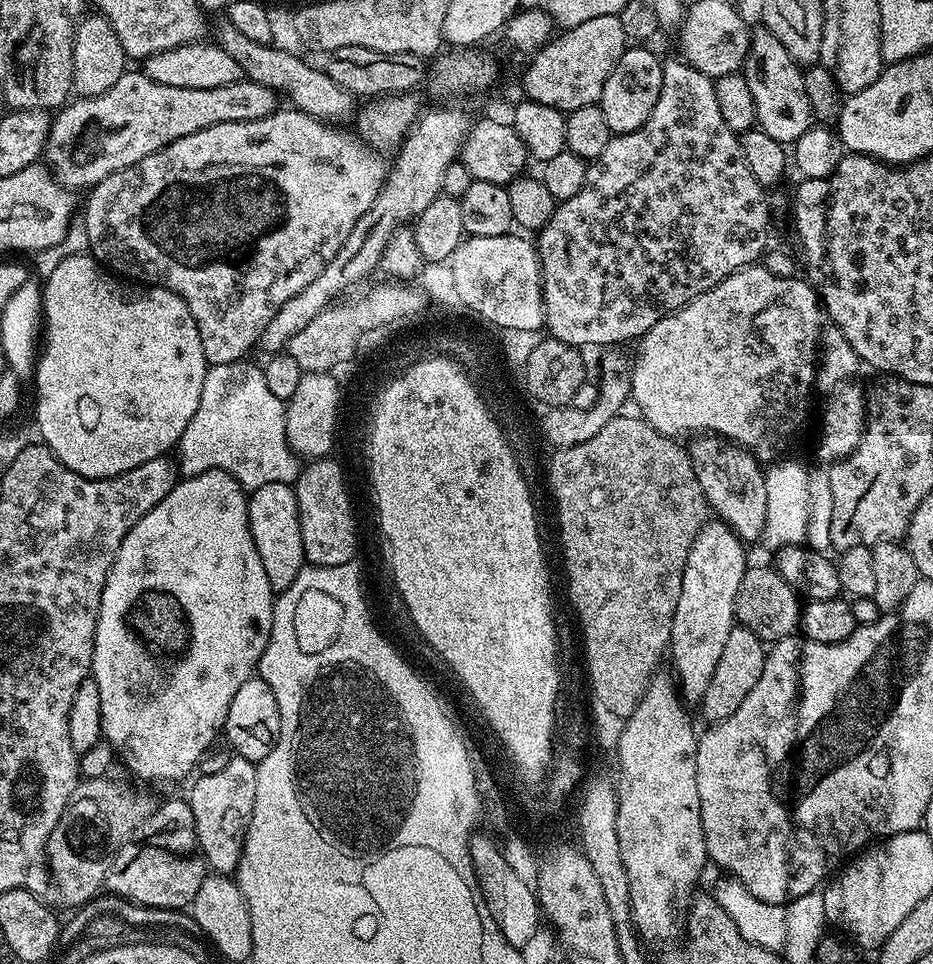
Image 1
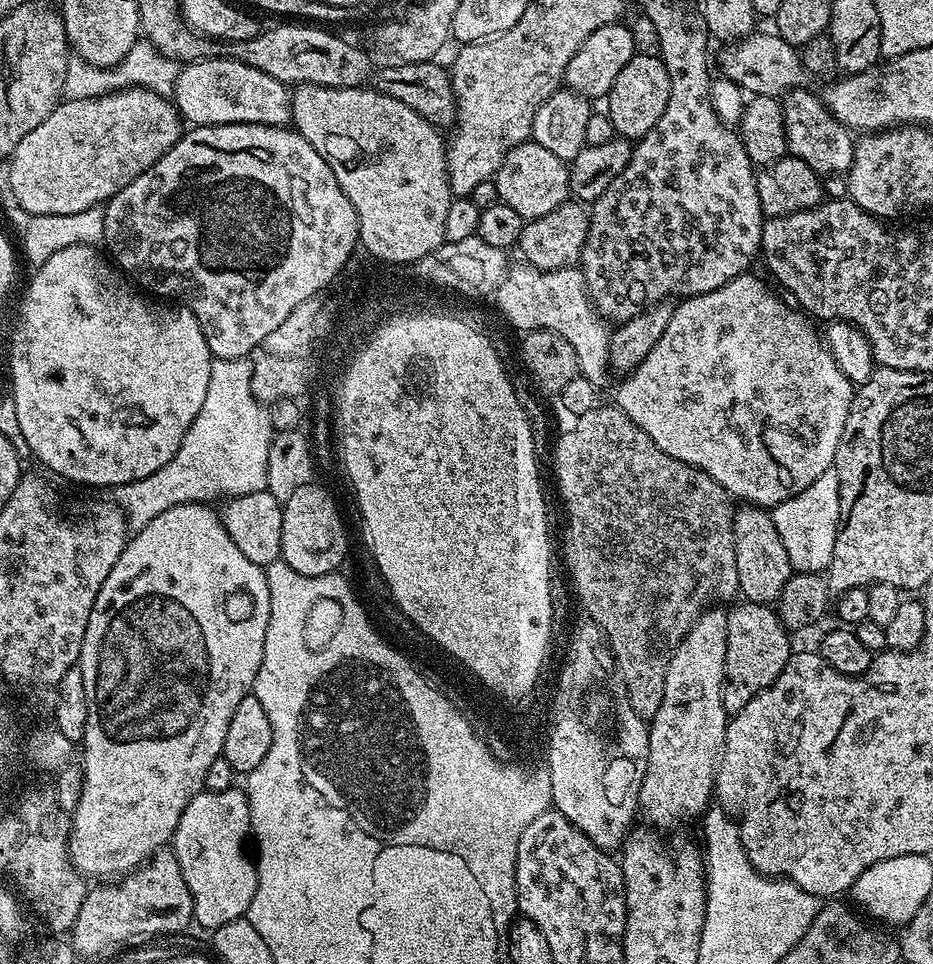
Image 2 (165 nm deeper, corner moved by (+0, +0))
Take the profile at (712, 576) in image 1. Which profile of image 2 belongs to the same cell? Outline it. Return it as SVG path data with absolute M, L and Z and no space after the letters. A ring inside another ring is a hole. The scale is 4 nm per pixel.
M720 608L704 611L674 650L666 670L662 706L648 724L648 761L640 783L638 812L656 830L703 817L714 796L716 765L730 719L722 702L728 612Z

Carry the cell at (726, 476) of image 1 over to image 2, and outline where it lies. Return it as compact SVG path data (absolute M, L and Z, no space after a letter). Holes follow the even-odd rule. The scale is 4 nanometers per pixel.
M740 506L732 513L734 563L738 566L739 595L749 604L771 605L780 599L782 586L794 574L790 554L774 530L771 511L759 506Z

